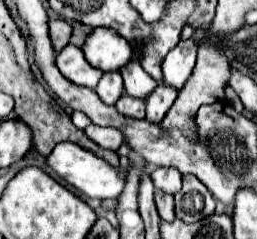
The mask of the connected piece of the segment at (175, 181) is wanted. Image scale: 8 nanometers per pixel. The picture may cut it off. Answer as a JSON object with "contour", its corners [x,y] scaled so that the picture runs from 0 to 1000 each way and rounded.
{"contour":[[[619,699],[619,707],[595,707],[580,724],[603,791],[634,799],[634,808],[658,808],[658,816],[681,816],[704,782],[704,724],[681,715],[681,707],[642,707],[642,699]]]}

